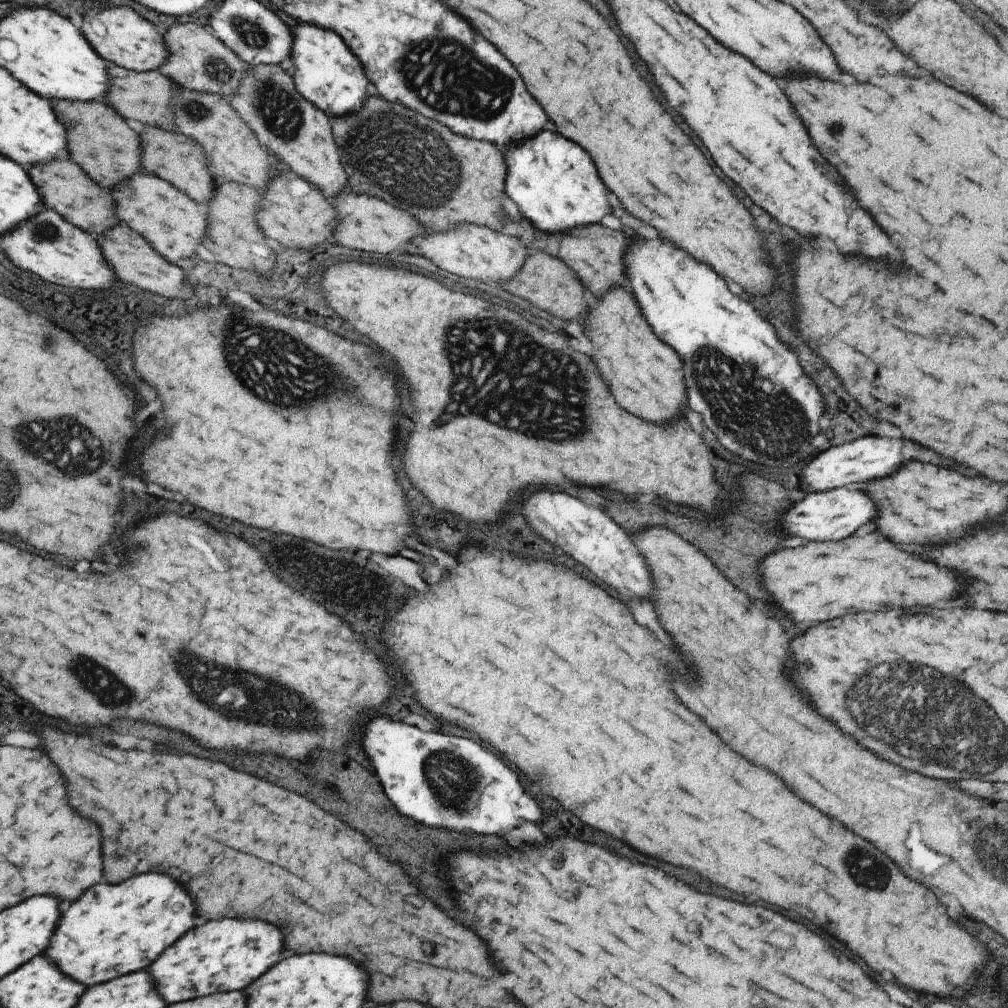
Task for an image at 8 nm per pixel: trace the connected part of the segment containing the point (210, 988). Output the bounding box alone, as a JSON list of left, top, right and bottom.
[147,918,283,1004]

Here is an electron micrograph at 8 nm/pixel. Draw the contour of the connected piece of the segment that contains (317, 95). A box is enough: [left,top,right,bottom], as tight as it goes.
[291,24,369,118]

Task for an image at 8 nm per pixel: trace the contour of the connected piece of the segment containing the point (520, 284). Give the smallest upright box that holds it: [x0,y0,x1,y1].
[497,251,587,324]

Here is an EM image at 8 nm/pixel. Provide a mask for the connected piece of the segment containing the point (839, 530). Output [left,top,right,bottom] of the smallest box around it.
[781,488,877,540]

